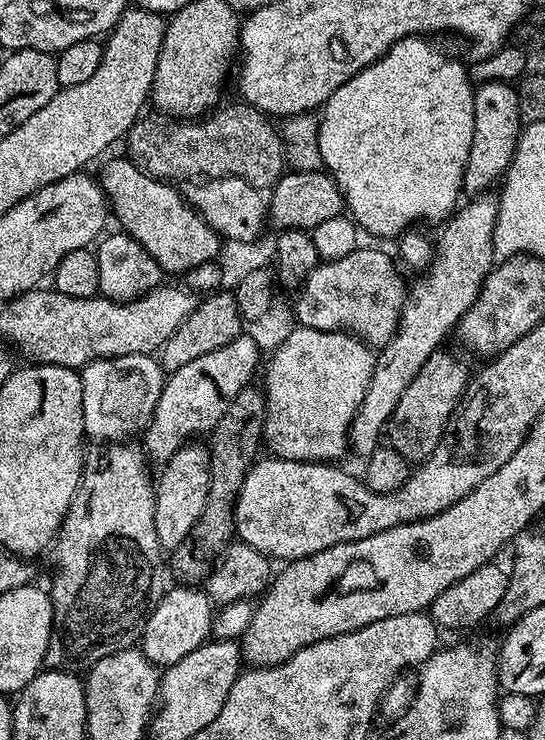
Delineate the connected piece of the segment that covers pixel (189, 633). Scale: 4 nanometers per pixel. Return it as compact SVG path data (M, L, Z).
M196 586L169 587L150 614L138 641L145 658L157 666L167 666L186 658L198 646L202 646L212 636L212 617L214 605L207 591Z

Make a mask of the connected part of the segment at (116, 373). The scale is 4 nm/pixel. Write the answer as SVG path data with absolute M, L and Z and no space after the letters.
M139 352L90 362L80 372L85 437L96 442L119 442L131 437L131 432L139 433L154 414L165 379L159 359L152 354Z

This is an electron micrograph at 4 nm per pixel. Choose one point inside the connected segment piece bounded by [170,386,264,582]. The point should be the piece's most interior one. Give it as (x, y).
(236, 437)

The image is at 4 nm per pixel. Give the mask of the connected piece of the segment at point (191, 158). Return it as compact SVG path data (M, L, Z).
M243 102L226 104L199 118L179 120L163 114L152 114L149 120L147 118L137 120L126 137L129 152L127 155L133 164L143 168L148 175L165 182L180 182L176 180L184 180L187 176L209 180L233 176L242 178L246 182L250 182L250 186L261 190L275 188L276 183L280 181L280 177L286 171L286 149L277 125L275 128L272 125L275 123L253 105Z

